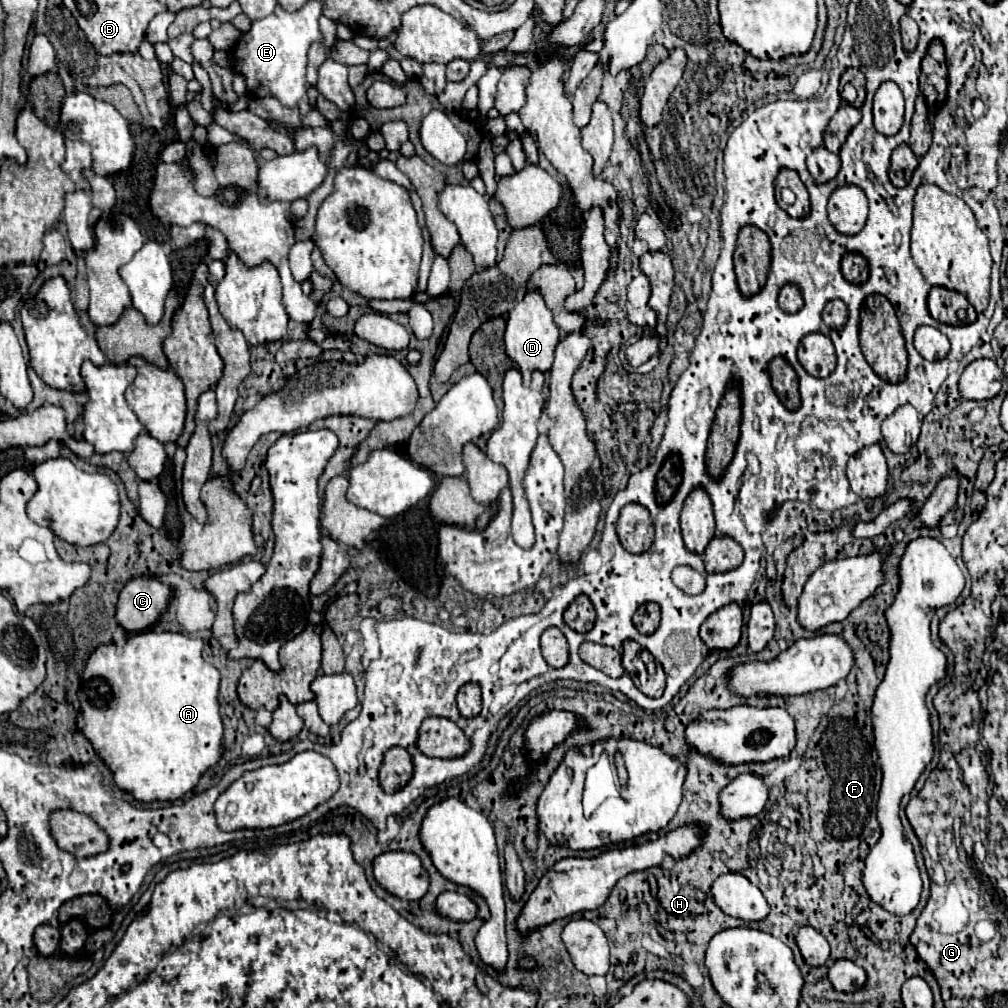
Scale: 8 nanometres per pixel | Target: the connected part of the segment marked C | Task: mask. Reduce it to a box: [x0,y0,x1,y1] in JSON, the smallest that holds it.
[116,578,170,632]

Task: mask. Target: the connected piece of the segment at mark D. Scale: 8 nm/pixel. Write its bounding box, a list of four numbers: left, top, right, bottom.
[504,292,560,384]

